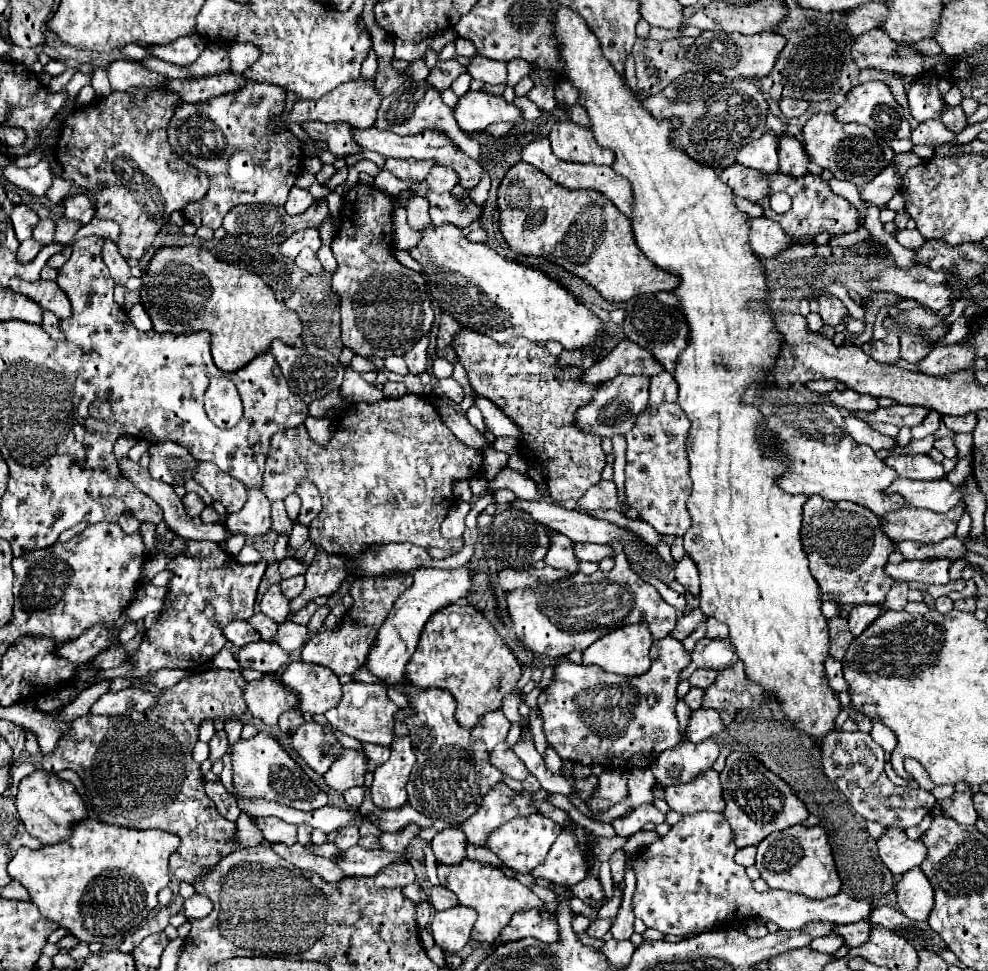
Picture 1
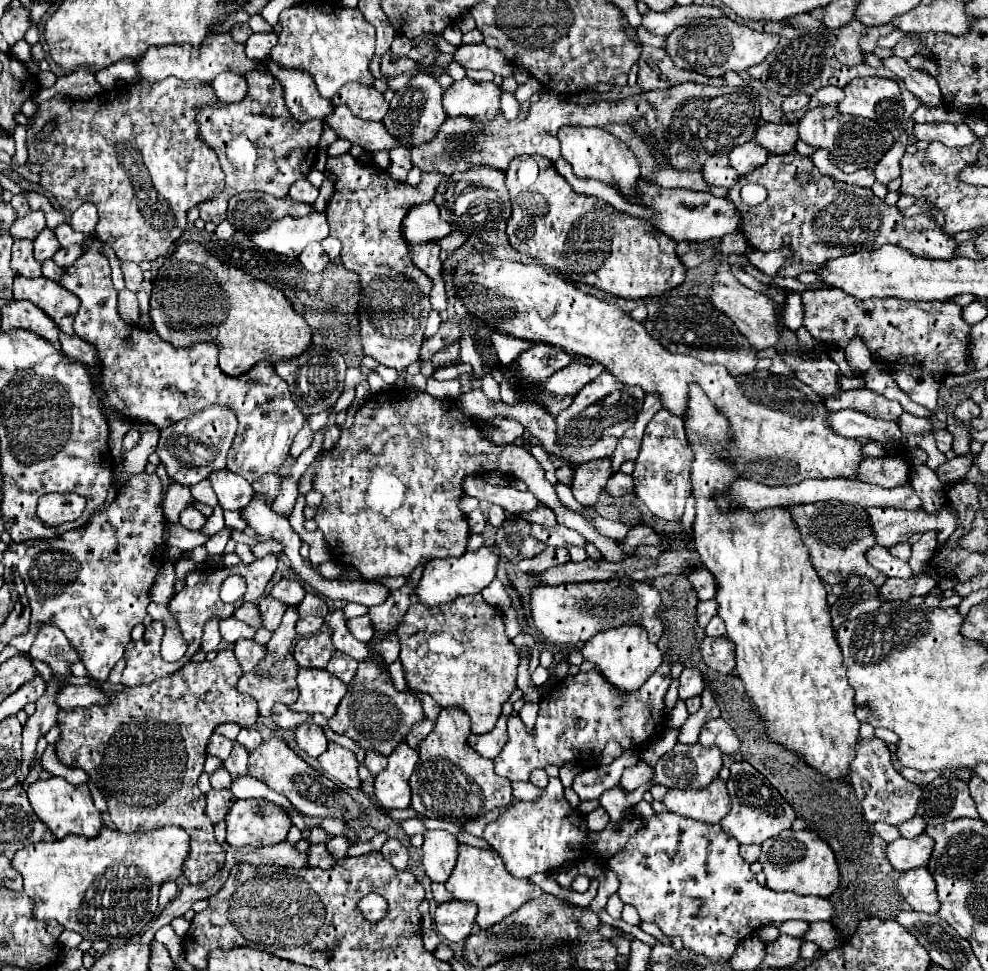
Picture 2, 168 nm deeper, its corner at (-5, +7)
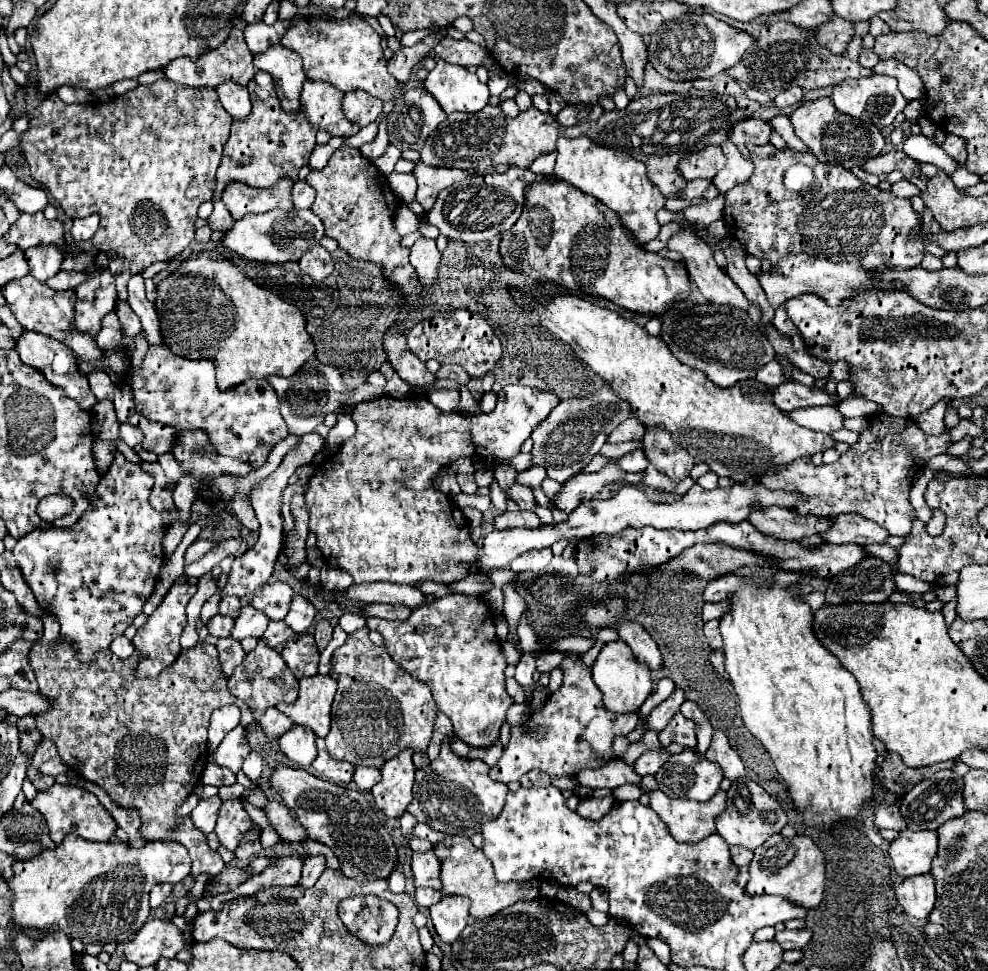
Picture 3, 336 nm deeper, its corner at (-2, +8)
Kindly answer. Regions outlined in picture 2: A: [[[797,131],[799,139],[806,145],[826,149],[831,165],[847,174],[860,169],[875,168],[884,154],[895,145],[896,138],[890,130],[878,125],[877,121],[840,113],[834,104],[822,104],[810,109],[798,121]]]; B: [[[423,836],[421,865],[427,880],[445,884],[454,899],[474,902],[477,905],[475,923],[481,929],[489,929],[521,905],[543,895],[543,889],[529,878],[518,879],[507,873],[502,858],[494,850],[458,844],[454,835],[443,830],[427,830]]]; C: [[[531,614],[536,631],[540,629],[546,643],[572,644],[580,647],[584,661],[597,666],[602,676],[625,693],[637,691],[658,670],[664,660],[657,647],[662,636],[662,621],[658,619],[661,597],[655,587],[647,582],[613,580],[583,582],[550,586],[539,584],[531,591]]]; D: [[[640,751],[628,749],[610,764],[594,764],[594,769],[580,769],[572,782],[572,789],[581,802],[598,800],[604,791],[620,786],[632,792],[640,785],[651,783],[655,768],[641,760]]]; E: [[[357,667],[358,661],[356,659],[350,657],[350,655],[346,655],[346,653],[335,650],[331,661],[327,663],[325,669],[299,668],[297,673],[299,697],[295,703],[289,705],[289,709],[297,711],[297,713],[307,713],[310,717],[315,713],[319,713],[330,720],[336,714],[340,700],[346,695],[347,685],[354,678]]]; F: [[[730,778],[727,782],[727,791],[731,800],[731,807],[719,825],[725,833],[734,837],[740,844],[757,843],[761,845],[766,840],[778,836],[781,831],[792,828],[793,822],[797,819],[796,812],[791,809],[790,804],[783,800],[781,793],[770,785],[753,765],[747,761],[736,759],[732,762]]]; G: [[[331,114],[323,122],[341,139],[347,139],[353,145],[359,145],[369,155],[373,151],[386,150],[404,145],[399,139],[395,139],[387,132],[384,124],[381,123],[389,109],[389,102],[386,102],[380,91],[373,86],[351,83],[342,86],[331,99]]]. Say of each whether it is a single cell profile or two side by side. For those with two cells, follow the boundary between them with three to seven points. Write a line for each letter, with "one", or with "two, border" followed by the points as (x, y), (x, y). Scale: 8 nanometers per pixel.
A: one
B: two, border (458, 844), (455, 865), (445, 883)
C: two, border (656, 644), (647, 638), (645, 630), (637, 624), (623, 624), (598, 632), (581, 647)
D: two, border (640, 760), (631, 764), (621, 774), (619, 785)
E: two, border (325, 669), (335, 674), (346, 686)
F: one
G: two, border (332, 107), (343, 104), (356, 116), (364, 120), (380, 122)

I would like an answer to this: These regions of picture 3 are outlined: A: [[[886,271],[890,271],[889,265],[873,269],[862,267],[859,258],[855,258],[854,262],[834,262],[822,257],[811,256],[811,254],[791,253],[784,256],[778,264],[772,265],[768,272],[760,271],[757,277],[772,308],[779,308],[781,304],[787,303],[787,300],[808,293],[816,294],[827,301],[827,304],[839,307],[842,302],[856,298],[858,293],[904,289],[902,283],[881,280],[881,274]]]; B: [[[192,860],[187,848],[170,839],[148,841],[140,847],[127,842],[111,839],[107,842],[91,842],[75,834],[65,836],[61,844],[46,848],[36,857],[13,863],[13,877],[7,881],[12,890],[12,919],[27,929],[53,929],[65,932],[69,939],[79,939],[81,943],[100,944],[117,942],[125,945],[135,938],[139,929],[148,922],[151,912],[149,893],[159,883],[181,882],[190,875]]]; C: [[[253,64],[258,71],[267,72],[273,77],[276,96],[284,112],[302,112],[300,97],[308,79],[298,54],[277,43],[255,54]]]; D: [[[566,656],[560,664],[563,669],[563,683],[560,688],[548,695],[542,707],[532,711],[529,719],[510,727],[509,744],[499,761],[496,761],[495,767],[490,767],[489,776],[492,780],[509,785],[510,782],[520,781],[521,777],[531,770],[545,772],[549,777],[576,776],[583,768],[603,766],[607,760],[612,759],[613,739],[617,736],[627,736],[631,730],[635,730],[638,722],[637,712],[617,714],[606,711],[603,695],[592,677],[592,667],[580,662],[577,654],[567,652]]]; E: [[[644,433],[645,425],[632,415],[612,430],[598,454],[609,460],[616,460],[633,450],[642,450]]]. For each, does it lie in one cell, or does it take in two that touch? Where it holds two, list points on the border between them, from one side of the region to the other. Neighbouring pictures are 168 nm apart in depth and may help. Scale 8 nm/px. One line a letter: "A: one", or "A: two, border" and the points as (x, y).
A: one
B: one
C: one
D: one
E: two, border (641, 440), (632, 438), (618, 443), (606, 442)

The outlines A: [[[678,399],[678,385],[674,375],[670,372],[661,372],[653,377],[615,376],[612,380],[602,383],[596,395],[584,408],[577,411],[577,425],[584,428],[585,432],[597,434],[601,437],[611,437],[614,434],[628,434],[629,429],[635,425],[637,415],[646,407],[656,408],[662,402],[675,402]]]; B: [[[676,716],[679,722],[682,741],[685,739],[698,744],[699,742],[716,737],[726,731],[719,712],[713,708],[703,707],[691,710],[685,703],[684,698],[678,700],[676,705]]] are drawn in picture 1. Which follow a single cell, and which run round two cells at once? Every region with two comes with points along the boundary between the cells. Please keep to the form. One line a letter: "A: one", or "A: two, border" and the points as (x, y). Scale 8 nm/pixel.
A: two, border (651, 377), (648, 387), (648, 406)
B: two, border (691, 710), (685, 723), (684, 735), (686, 738)

